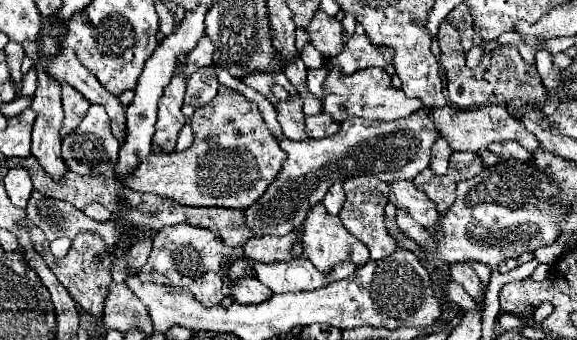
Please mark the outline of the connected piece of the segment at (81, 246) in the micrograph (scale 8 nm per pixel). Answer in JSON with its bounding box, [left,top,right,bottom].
[23,221,113,321]

